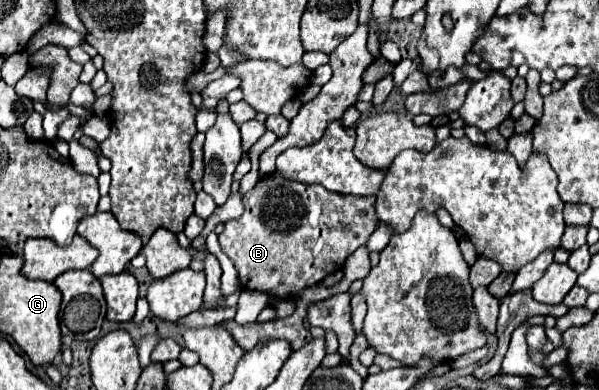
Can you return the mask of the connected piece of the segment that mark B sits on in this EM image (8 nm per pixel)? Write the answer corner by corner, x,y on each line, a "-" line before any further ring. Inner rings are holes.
269,175
259,179
259,183
243,197
243,215
225,223
225,231
219,235
223,253
233,261
239,271
239,281
251,291
261,291
281,299
295,299
307,287
313,287
323,281
329,273
343,269
345,259
377,229
377,211
375,197
357,197
357,195
339,195
329,193
323,187
303,185
287,181
279,175

